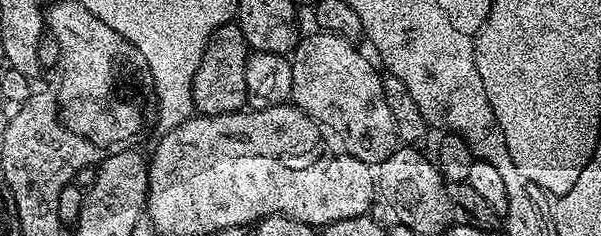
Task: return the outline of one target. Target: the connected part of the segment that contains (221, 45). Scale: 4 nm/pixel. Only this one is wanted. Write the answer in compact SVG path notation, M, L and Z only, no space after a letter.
M236 24L221 25L210 36L206 44L205 55L201 65L193 77L193 103L201 116L218 116L221 113L241 112L248 103L246 65L249 61L250 49Z

